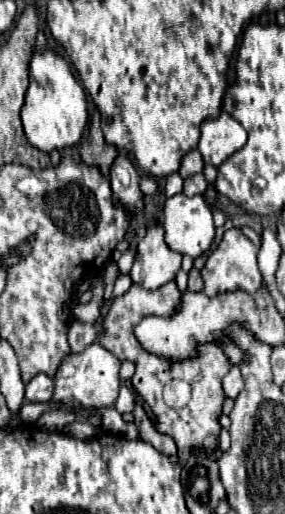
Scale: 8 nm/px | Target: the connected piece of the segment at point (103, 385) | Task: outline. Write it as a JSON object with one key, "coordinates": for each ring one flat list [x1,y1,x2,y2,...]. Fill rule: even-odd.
{"coordinates":[[93,344,79,354,65,356,55,374,53,402,61,402,73,410,111,408,119,394,119,366,121,362,101,344]]}

